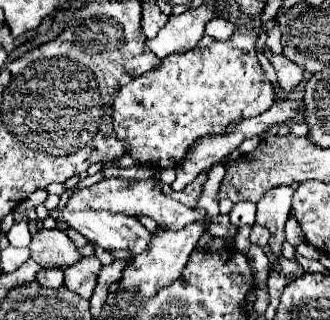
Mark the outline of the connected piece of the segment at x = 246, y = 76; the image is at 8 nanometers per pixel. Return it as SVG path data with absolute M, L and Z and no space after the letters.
M242 25L228 41L216 41L210 47L194 47L180 55L168 55L162 59L160 67L154 67L120 87L112 105L112 119L116 137L126 143L126 155L136 163L152 165L154 169L170 169L186 155L192 141L204 135L226 133L234 119L248 119L270 109L274 103L274 89L256 57L256 35L256 29Z

